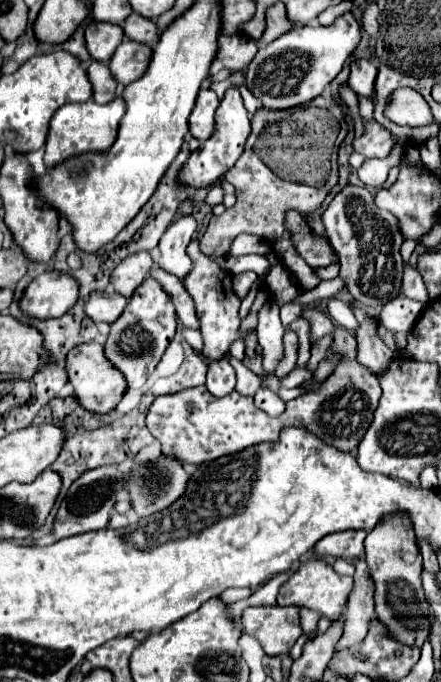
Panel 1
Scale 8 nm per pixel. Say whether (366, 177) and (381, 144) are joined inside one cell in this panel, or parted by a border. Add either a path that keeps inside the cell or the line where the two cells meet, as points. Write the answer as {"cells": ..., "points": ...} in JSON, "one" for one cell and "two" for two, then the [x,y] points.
{"cells":"two","points":[[367,158],[385,159],[386,157],[388,157],[388,155],[390,155],[391,152],[393,152],[393,148],[396,141]]}

